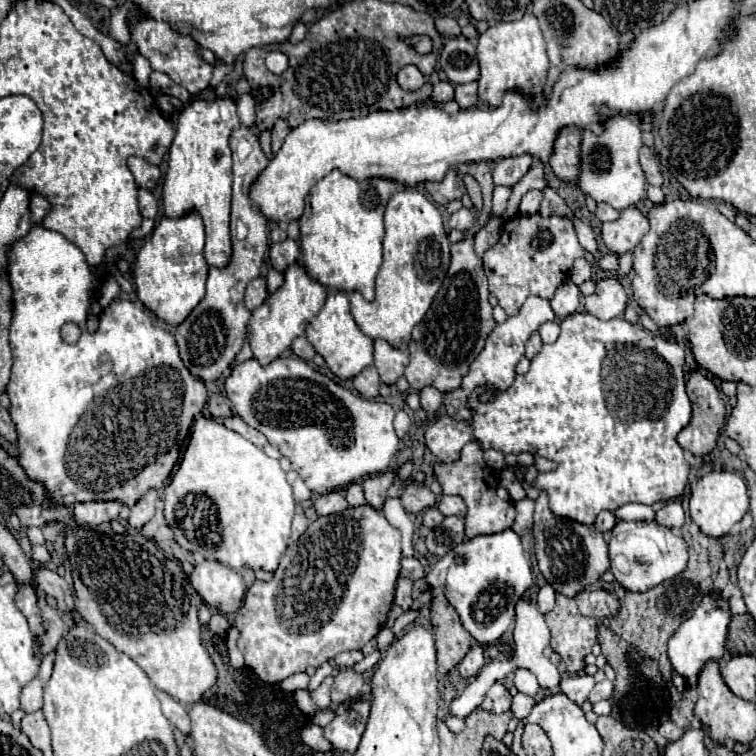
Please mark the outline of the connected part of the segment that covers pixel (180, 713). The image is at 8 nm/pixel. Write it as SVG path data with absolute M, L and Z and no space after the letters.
M156 692L156 696L158 696L158 700L160 700L160 704L162 704L162 712L164 712L164 716L170 720L170 724L172 726L176 726L182 734L190 734L190 718L188 718L188 712L186 712L186 708L178 702L178 700L174 700L172 696L168 696L166 692Z

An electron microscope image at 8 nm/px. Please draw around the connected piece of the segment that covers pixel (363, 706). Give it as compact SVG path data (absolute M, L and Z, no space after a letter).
M366 700L350 704L350 708L344 714L336 716L328 726L324 726L324 736L336 750L350 754L356 752L362 732L366 728L368 712L370 712L370 702Z

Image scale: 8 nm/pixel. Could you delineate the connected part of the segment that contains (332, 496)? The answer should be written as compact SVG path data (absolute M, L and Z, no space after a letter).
M328 492L314 500L314 508L316 508L318 516L330 516L330 514L338 514L338 512L346 510L348 502L340 492Z

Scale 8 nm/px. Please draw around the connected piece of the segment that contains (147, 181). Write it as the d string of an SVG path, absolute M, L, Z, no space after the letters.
M136 156L128 158L128 168L130 168L130 172L134 174L136 184L142 186L142 188L154 190L156 182L160 180L160 170L158 170L158 166L146 162L144 158L136 158Z

